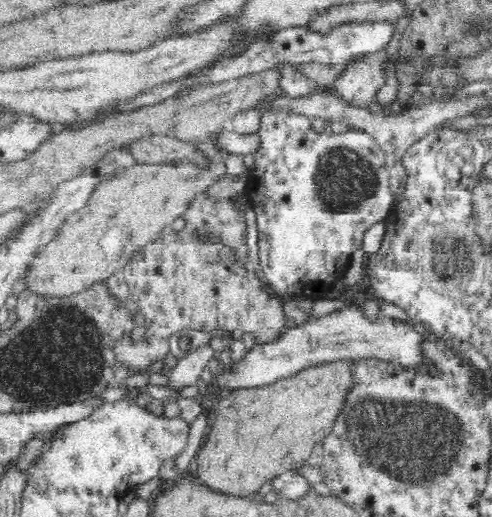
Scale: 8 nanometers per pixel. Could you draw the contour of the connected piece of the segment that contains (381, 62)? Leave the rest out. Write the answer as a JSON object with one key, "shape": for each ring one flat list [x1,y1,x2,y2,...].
{"shape":[[384,49,375,52,366,52,357,56,351,63,346,64,346,69,341,71,333,81,331,87,334,88,340,97,348,104,354,104,358,107,367,107,367,105,376,98,377,91,384,86,387,72,387,56]]}

